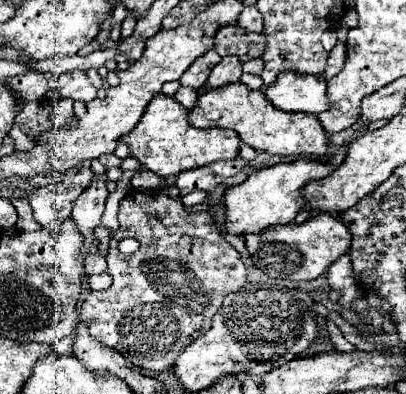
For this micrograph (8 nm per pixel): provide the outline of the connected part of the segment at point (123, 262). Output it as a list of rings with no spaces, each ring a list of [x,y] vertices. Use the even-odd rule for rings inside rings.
[[[134,190],[122,198],[118,208],[118,224],[120,228],[112,236],[112,246],[106,256],[112,284],[102,292],[90,290],[86,294],[86,300],[80,304],[80,318],[90,326],[92,334],[98,334],[100,342],[124,354],[132,366],[146,370],[170,370],[174,356],[178,356],[186,344],[210,330],[210,320],[218,312],[226,294],[246,284],[246,268],[238,252],[222,238],[208,212],[190,214],[186,212],[182,200],[164,196],[162,192]],[[122,238],[136,238],[140,248],[130,256],[120,254],[118,242]]]

